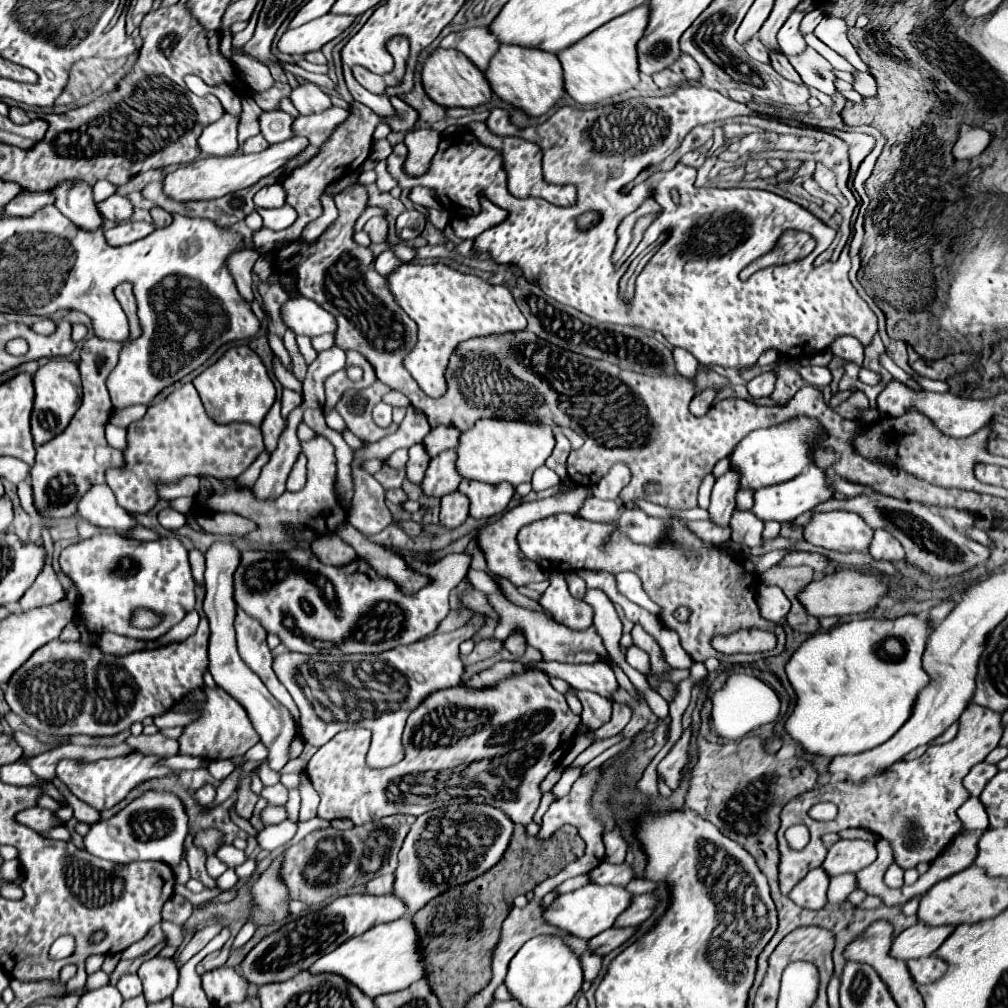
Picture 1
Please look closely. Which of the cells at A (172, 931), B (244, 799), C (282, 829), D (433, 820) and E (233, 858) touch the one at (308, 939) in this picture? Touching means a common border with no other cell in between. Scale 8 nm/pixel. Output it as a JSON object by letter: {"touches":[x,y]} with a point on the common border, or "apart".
{"A":"apart","B":"apart","C":"apart","D":{"touches":[401,902]},"E":"apart"}

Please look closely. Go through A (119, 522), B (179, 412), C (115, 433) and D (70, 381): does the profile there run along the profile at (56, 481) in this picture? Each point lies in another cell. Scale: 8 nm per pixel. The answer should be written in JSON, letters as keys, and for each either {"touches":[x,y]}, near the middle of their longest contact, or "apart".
{"A":{"touches":[85,493]},"B":{"touches":[116,468]},"C":{"touches":[108,442]},"D":{"touches":[74,412]}}

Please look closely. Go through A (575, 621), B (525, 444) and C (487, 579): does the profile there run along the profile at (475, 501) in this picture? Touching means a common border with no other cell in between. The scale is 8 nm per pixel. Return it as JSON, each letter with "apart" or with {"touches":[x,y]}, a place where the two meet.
{"A":"apart","B":{"touches":[488,482]},"C":"apart"}

